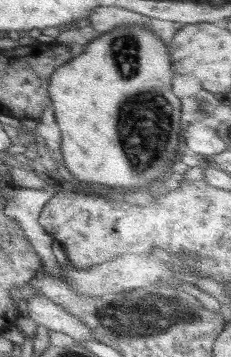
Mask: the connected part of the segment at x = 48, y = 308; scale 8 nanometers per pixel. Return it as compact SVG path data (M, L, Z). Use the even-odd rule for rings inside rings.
M36 296L27 301L29 316L37 325L70 335L75 340L95 340L88 325L67 313L60 305L46 296Z

